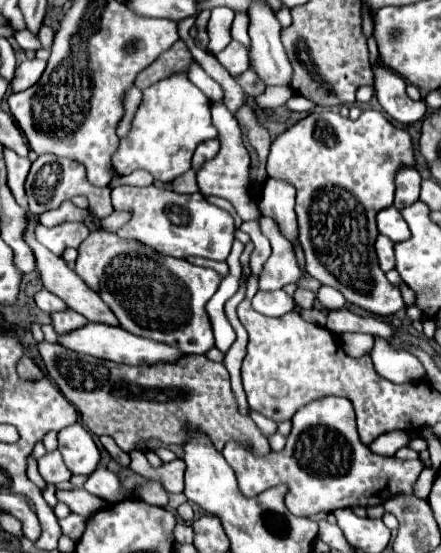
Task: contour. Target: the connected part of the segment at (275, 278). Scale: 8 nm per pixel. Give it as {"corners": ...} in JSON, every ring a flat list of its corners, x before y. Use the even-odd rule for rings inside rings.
{"corners":[[261,218,261,230,269,238,273,254,265,262,265,266,259,274,259,290,271,292,271,290,279,290,279,288,295,282,301,288,309,288,309,290,317,292,321,284,297,266,293,246,281,236,281,232,277,232,277,226,273,226,271,220]]}

